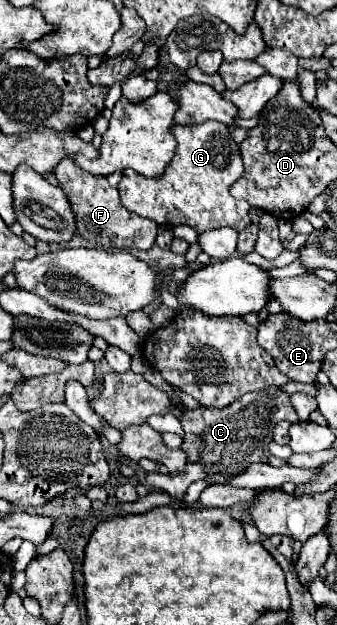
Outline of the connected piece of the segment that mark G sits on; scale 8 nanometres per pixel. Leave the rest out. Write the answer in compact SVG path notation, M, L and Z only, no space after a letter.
M207 121L201 125L175 125L173 133L179 145L161 177L147 179L139 177L133 169L123 171L123 179L117 187L121 203L157 225L175 227L185 223L197 233L219 227L231 227L237 233L243 231L251 223L251 205L229 193L229 187L243 175L239 145L231 139L231 131L225 129L223 123Z

